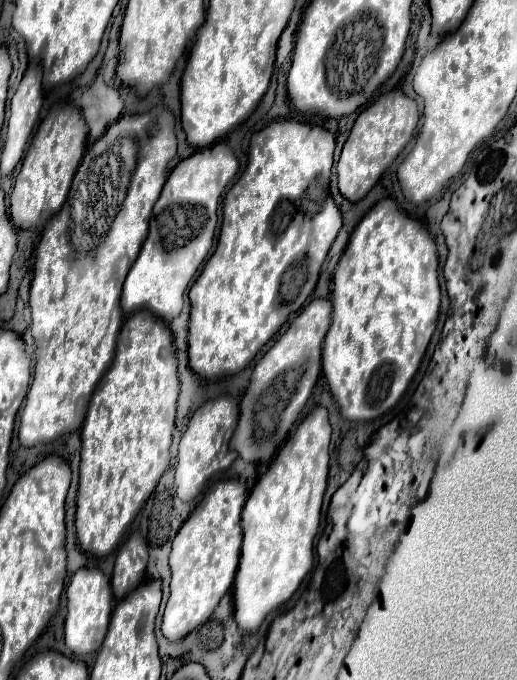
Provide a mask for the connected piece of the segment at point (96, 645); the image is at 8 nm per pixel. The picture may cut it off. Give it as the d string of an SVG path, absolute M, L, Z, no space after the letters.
M82 567L80 571L74 573L68 589L68 617L66 617L66 647L78 655L84 653L94 653L100 649L110 615L112 615L112 589L110 589L110 579L100 571L100 569L88 569Z

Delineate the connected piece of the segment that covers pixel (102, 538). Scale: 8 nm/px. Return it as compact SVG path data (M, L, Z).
M150 311L134 313L118 335L114 361L100 385L94 389L86 421L82 425L82 461L76 501L76 537L82 551L100 557L108 555L118 545L124 529L132 523L146 499L152 495L158 479L170 463L178 393L176 349L170 327L164 321L158 321L158 317L154 317Z

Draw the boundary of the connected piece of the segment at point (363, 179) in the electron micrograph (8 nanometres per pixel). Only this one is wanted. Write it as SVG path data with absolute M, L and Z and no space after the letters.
M400 89L382 93L372 105L368 105L356 119L340 161L338 161L338 187L340 193L350 201L360 201L366 197L366 193L378 183L382 173L394 163L394 159L400 155L400 151L408 145L408 141L414 135L414 129L418 125L418 107L416 101L406 97Z

